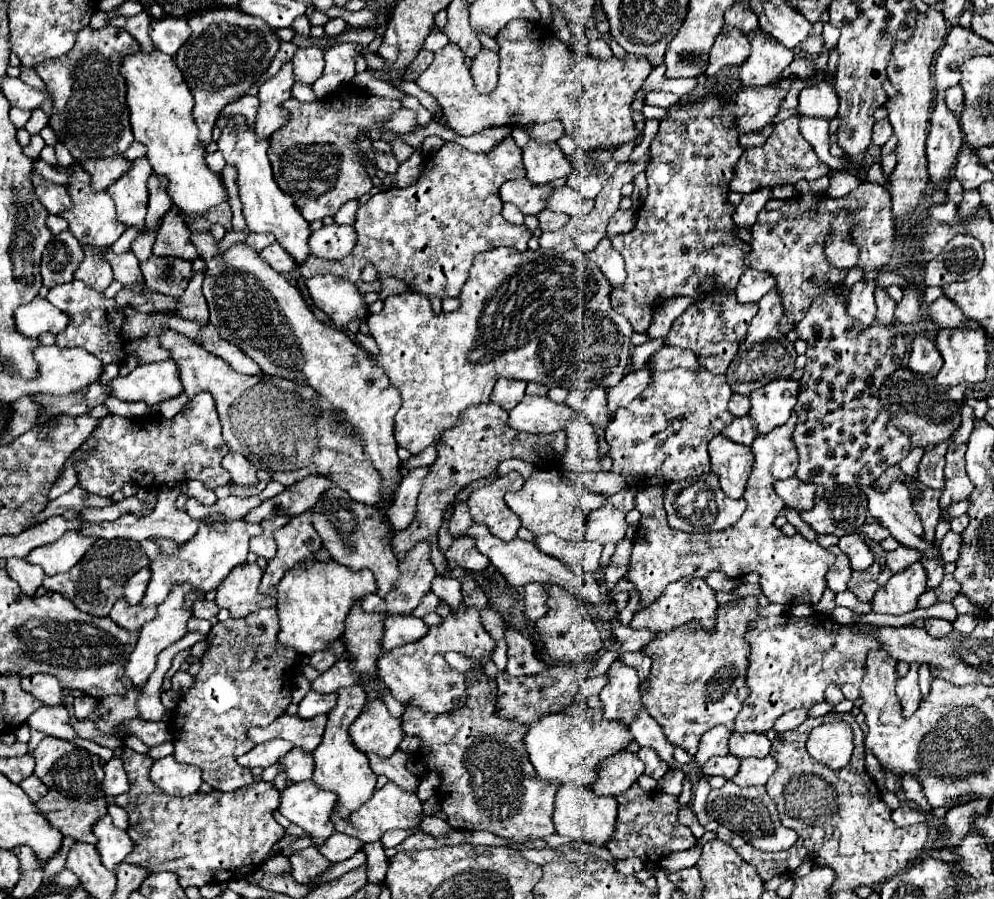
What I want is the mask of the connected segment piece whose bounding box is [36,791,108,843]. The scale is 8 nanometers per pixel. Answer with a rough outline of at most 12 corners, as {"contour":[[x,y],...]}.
{"contour":[[48,791],[36,807],[64,837],[98,841],[106,797],[82,803]]}

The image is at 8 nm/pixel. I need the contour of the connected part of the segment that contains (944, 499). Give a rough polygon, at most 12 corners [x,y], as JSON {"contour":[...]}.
{"contour":[[948,445],[942,521],[950,503],[968,499],[974,485],[964,469],[966,445]]}

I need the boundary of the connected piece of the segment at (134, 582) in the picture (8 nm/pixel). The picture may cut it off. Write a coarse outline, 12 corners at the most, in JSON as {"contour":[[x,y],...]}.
{"contour":[[140,569],[124,587],[128,603],[142,601],[150,569]]}

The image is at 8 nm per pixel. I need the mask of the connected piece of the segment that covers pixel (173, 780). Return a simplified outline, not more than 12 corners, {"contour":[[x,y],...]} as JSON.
{"contour":[[172,755],[154,761],[150,781],[172,797],[200,789],[202,771]]}

